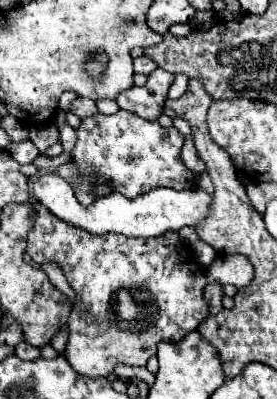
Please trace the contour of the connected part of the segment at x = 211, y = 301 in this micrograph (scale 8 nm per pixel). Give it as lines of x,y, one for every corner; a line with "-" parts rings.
218,283
206,285
206,289
204,289
204,299
206,299
212,315
216,315
218,311
222,311
222,285
218,285

